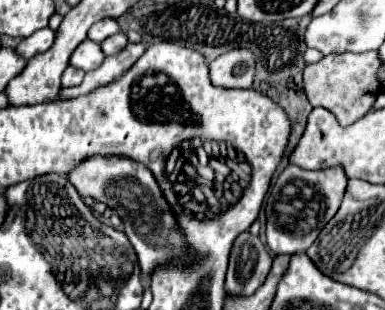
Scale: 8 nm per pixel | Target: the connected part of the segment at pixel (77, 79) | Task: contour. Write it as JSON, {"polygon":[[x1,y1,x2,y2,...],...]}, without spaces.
{"polygon":[[68,67,66,71,64,71,64,75,62,75,62,89,66,89,66,87,76,87,76,85,80,85,82,83,82,79,84,79,84,71,80,71,80,69,74,69,74,67]]}

